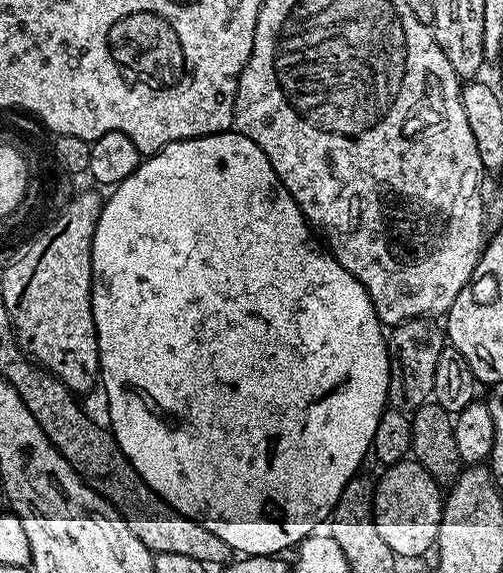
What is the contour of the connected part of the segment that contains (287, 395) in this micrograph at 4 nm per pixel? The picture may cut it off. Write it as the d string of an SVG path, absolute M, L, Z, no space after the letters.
M225 132L222 134L207 134L204 138L187 138L181 142L171 142L163 146L158 153L145 157L140 166L126 180L122 180L107 195L104 207L100 210L100 219L96 225L96 231L92 237L92 311L94 312L94 328L98 340L98 352L100 353L100 377L102 390L104 386L104 398L108 401L108 418L112 435L116 443L122 448L122 452L134 464L138 476L154 488L154 492L162 500L166 500L178 512L186 517L198 520L202 528L210 528L214 536L226 540L226 544L233 552L239 552L244 556L253 554L267 554L269 556L280 556L299 546L303 538L308 537L317 529L320 521L327 519L332 510L338 504L338 496L342 496L342 488L352 478L357 477L360 465L364 457L369 457L374 440L374 432L378 428L378 420L388 406L388 343L382 323L374 312L374 304L366 292L366 288L342 264L338 264L331 253L323 249L315 250L308 246L288 246L284 234L296 234L300 230L301 215L296 209L296 201L288 195L288 189L278 180L270 160L266 160L266 152L254 144L244 134L239 132Z

